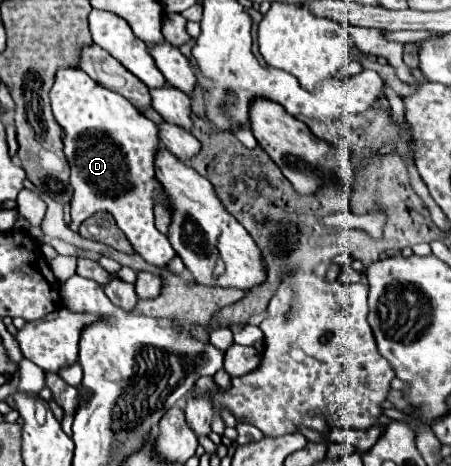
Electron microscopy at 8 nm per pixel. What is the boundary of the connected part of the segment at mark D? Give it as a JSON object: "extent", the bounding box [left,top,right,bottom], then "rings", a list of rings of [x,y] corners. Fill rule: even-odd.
{"extent":[51,68,175,266],"rings":[[[59,68],[51,88],[51,108],[63,128],[65,154],[71,164],[71,224],[73,232],[95,212],[111,212],[117,226],[149,264],[167,266],[175,256],[167,236],[155,228],[153,204],[161,200],[161,184],[155,180],[157,126],[145,118],[121,94],[99,86],[79,68]]]}

